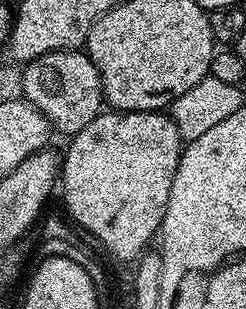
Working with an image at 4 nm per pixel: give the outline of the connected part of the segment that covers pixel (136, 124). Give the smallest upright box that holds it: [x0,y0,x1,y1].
[59,110,183,261]

